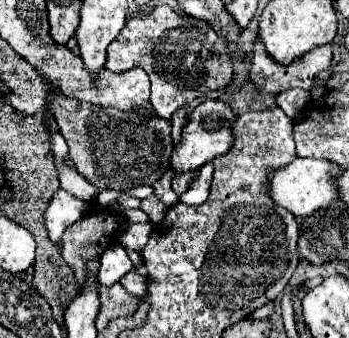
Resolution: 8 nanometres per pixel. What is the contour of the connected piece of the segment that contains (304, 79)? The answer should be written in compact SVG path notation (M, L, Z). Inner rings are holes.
M256 38L254 40L254 58L252 58L250 82L254 84L254 92L280 94L280 92L290 90L290 88L304 88L304 90L310 90L318 98L318 96L322 96L324 90L312 88L312 80L316 78L316 74L320 74L322 70L326 70L330 66L330 60L332 60L332 46L330 44L324 44L324 46L318 46L314 52L308 52L302 60L296 60L290 66L282 66L278 62L274 62L272 58L268 58L262 42L258 42L258 38Z

